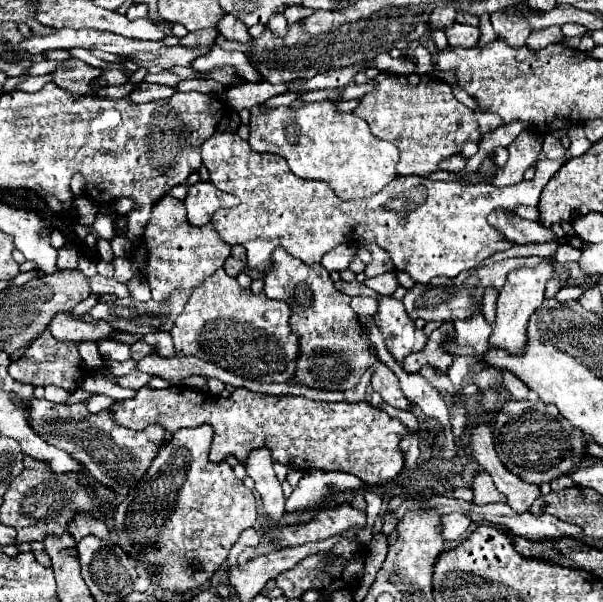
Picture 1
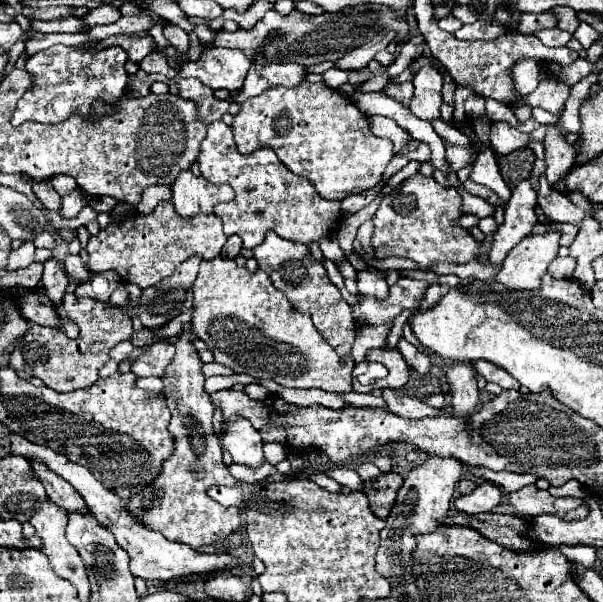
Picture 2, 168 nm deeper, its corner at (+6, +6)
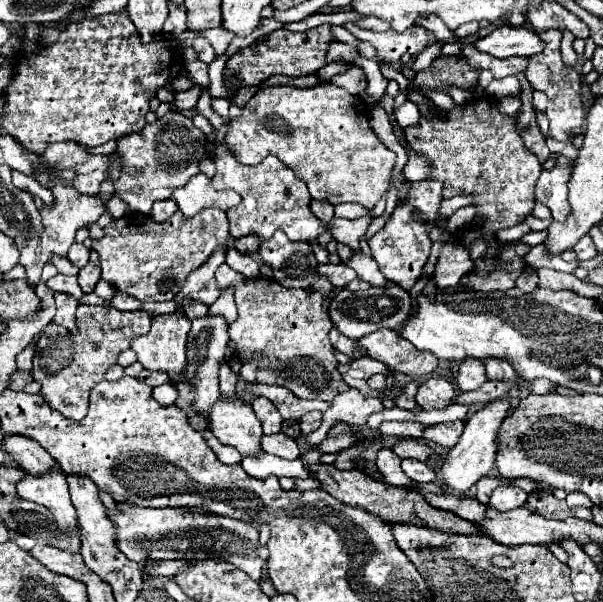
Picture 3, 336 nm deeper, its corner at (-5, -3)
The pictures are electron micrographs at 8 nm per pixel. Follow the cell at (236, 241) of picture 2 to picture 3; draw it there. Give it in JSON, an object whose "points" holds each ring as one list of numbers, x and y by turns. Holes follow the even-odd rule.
{"points":[[252,235,242,237,242,239,236,239,236,241,234,241,234,247,236,247,242,255,250,255,250,253,258,251,258,245,260,245,258,237,252,237]]}

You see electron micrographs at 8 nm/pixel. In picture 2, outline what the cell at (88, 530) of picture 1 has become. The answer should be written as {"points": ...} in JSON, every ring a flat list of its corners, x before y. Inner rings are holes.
{"points":[[35,460,31,462,33,474,37,476,37,480,41,480,41,484,45,486,47,496,63,506,67,512,85,512,85,500,79,496,77,490,73,490,69,486,69,482,65,482,61,476,57,476,55,472,49,472,49,468,45,468,45,464,37,464]]}

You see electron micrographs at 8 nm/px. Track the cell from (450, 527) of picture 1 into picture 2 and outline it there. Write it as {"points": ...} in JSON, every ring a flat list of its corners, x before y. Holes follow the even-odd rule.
{"points":[[481,482,469,496,459,496,455,500,455,510,465,514,491,512,501,502,501,488,493,482]]}

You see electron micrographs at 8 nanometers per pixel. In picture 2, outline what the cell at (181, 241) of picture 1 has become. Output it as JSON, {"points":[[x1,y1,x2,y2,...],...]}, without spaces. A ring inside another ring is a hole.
{"points":[[159,202,151,214,137,214,121,224,111,223,97,236,91,236,87,244,89,270,117,270,123,282,137,284,141,290,145,290,171,276,173,270,193,254,201,254,205,260,213,260,215,256,219,256,225,242,227,236,223,238,221,220,215,214,183,218,175,212,175,206,171,202]]}

